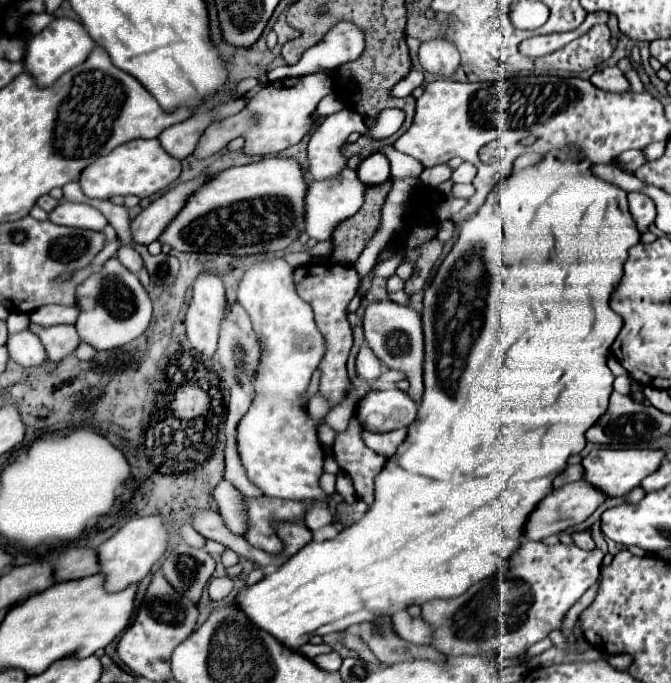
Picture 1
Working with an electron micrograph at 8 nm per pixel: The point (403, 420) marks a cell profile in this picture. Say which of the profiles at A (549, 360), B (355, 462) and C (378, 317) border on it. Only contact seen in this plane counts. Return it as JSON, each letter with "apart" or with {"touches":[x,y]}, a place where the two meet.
{"A":{"touches":[415,417]},"B":{"touches":[358,422]},"C":{"touches":[411,397]}}

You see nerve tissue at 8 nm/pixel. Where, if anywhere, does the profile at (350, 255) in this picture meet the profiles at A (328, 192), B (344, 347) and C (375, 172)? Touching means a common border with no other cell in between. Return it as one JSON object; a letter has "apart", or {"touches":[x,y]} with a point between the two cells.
{"A":{"touches":[351,215]},"B":{"touches":[340,263]},"C":{"touches":[379,183]}}

